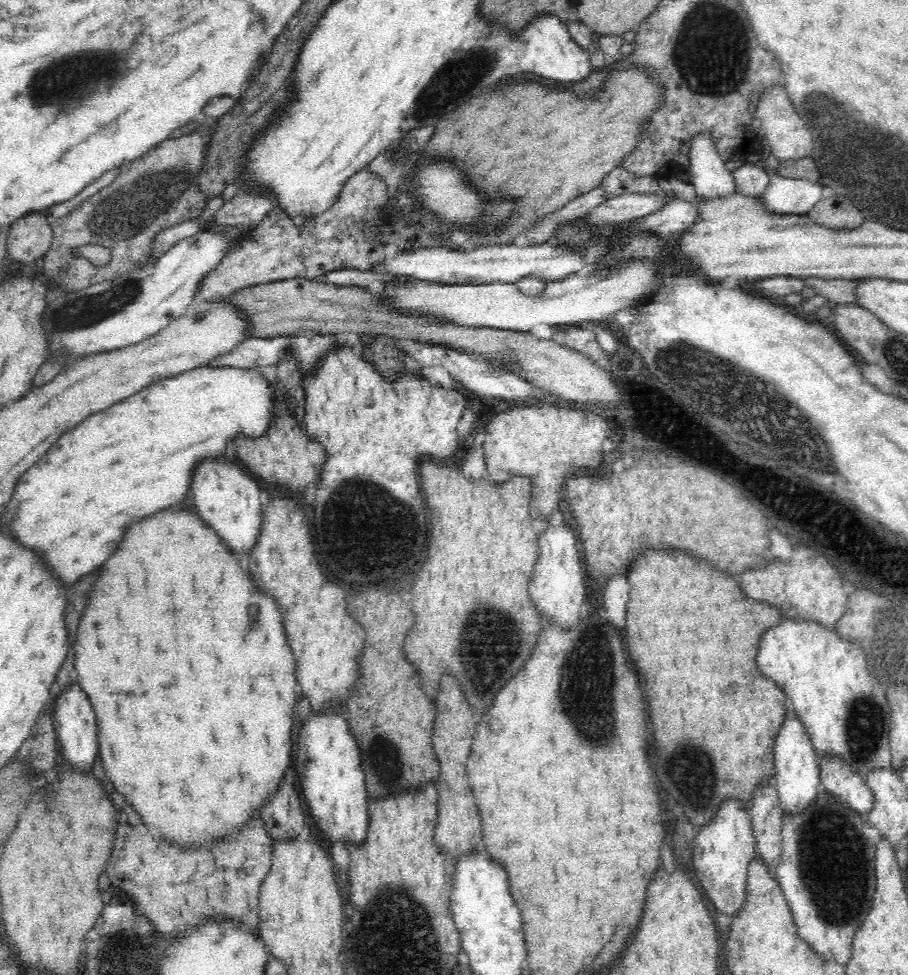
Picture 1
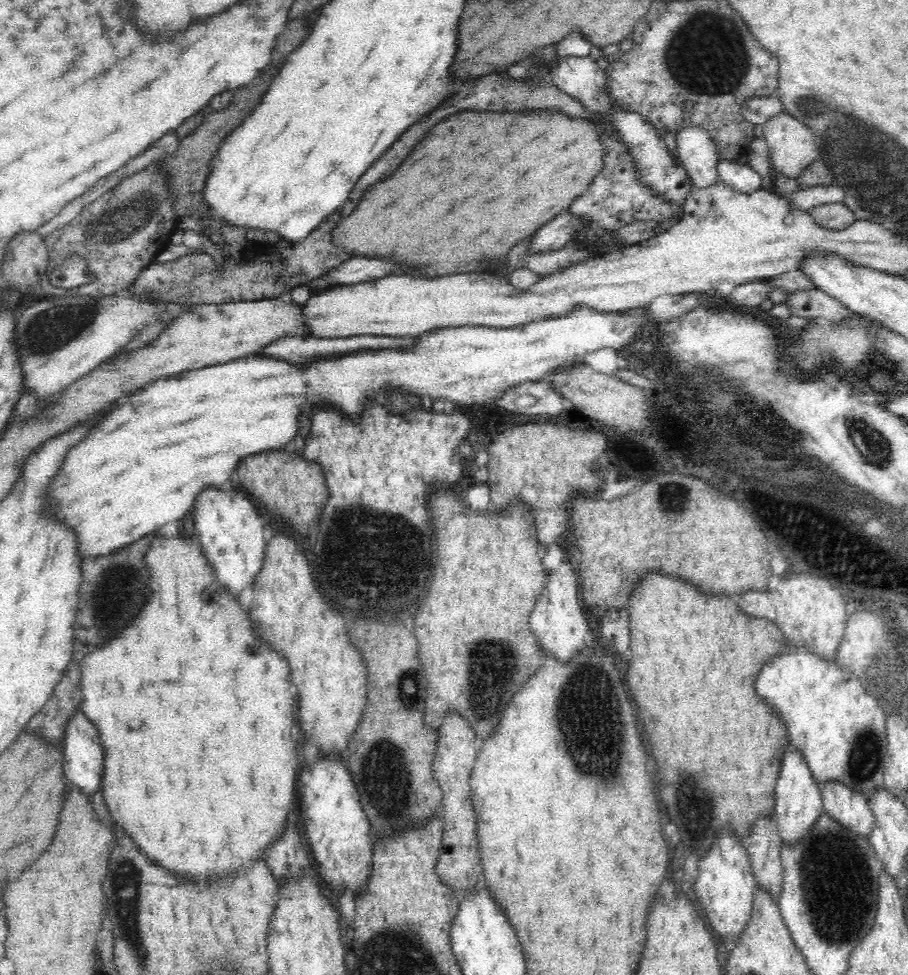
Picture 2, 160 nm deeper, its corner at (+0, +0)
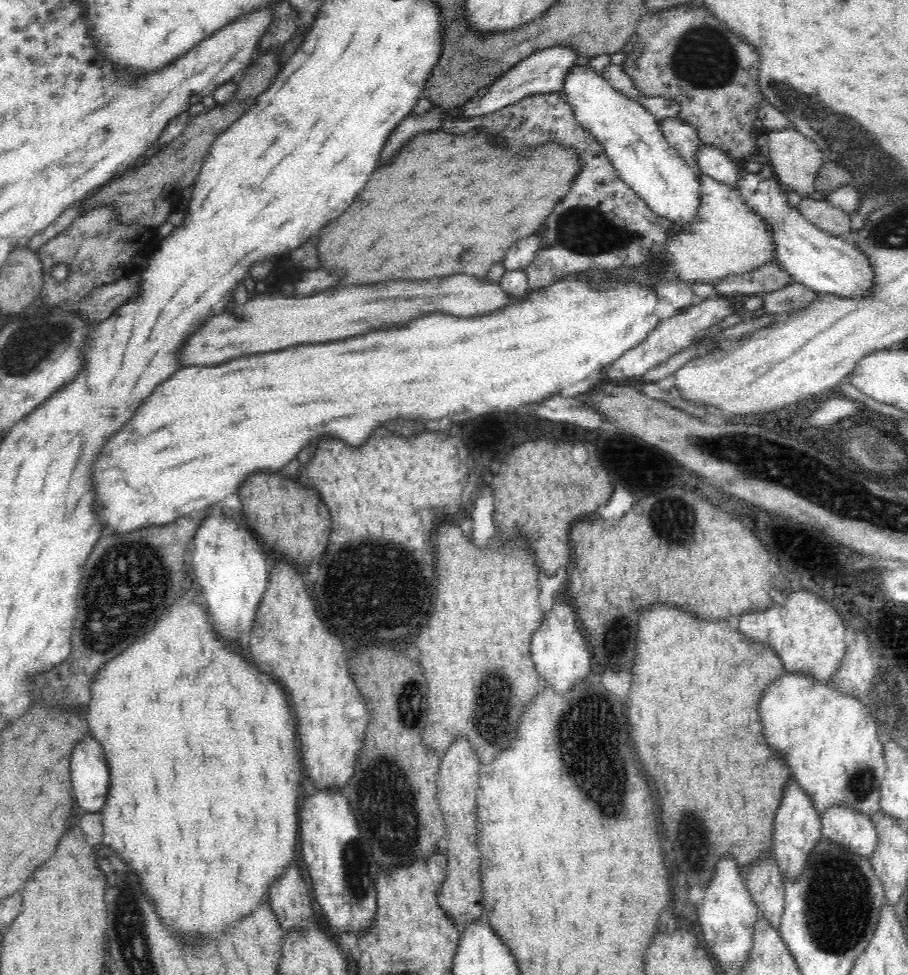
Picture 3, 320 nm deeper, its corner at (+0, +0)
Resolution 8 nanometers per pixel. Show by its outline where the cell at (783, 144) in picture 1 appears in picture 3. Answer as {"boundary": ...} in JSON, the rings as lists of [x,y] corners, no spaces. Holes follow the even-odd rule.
{"boundary":[[[788,123],[783,129],[774,129],[766,131],[768,135],[768,156],[772,161],[774,178],[787,191],[796,192],[807,197],[815,191],[813,180],[816,176],[819,166],[824,163],[823,152],[819,146],[806,135],[796,130],[792,123]]]}

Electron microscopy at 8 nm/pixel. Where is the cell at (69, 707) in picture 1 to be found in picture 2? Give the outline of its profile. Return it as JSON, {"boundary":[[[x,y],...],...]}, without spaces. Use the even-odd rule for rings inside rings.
{"boundary":[[[81,708],[69,717],[64,730],[64,774],[92,796],[103,775],[104,753],[96,725]]]}

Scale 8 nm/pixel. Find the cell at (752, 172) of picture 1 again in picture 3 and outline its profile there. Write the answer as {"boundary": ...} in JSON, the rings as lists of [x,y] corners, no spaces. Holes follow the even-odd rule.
{"boundary":[[[703,145],[698,154],[698,163],[702,167],[702,174],[711,176],[718,182],[731,187],[740,186],[742,182],[743,166],[731,160],[722,149]]]}

